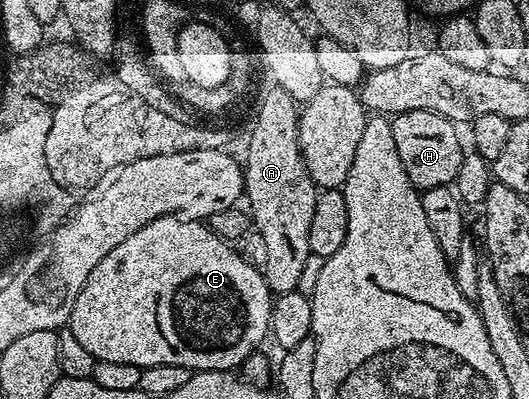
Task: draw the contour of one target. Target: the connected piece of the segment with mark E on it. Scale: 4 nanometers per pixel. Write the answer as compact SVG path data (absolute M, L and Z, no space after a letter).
M179 215L163 216L142 226L142 230L134 230L134 234L130 234L126 238L126 242L118 242L118 246L114 246L114 250L110 250L110 254L106 254L106 258L102 258L102 262L98 262L98 266L94 266L90 278L86 278L86 286L82 286L82 290L74 302L70 331L74 334L74 338L78 338L78 342L82 342L82 346L86 350L90 350L90 354L96 360L130 362L130 366L138 366L141 369L173 364L187 368L193 374L197 372L232 372L243 365L244 360L255 353L260 348L259 344L269 335L268 323L274 299L274 293L269 290L264 281L263 271L257 265L255 268L246 257L239 256L232 248L235 247L212 232L207 223L181 218Z

